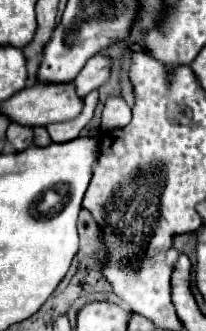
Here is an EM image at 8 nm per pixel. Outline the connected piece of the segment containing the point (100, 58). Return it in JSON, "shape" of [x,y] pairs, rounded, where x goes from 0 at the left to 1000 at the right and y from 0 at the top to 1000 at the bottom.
{"shape":[[[524,163],[447,169],[398,205],[398,218],[359,236],[379,290],[417,290],[456,266],[485,266],[534,236],[534,205],[544,205],[544,175]]]}

